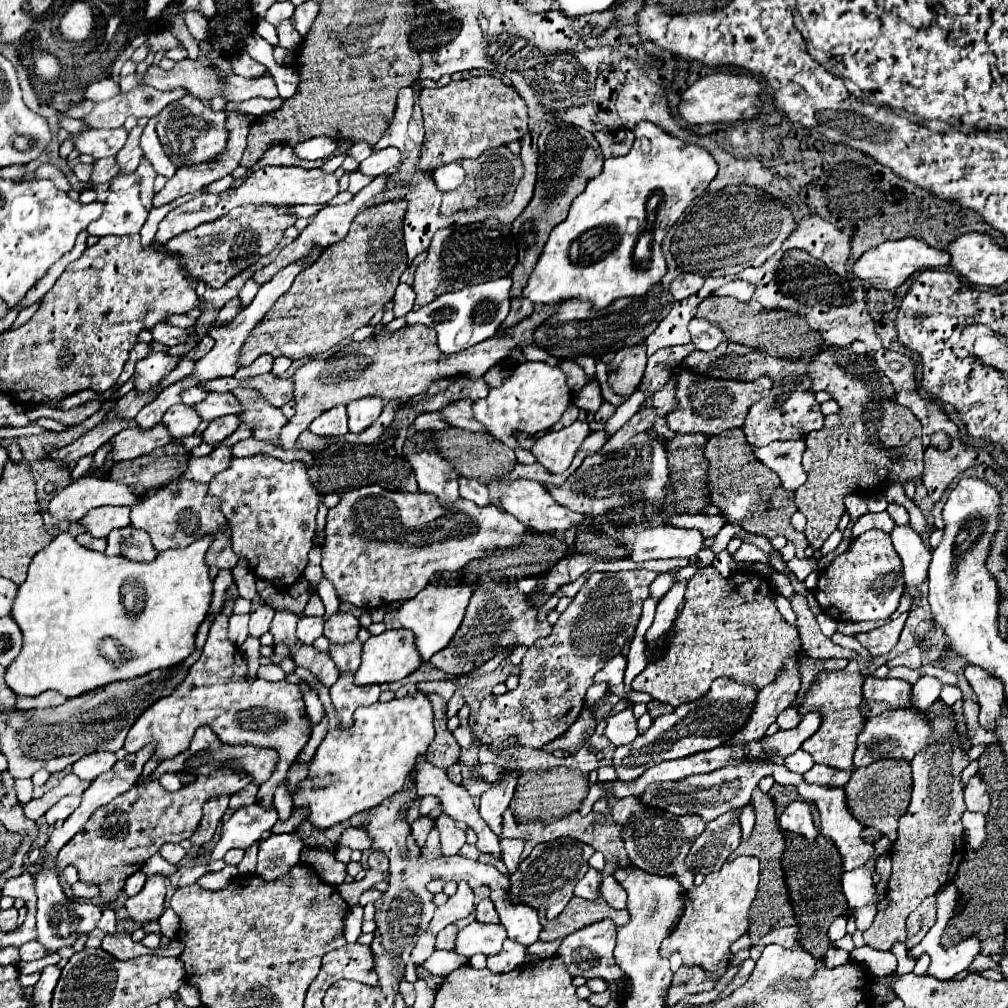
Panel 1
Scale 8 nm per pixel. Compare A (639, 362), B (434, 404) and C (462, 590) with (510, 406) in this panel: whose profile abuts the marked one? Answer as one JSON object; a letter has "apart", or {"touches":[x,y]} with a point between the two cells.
{"A":"apart","B":{"touches":[484,397]},"C":"apart"}

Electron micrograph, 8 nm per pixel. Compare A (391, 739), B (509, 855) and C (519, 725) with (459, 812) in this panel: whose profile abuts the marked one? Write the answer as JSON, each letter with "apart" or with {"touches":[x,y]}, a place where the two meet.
{"A":{"touches":[416,762]},"B":{"touches":[501,849]},"C":"apart"}

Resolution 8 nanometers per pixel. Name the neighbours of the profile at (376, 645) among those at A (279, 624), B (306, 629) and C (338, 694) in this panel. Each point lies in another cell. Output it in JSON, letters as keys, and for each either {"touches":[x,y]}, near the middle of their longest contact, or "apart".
{"A":"apart","B":"apart","C":{"touches":[363,684]}}

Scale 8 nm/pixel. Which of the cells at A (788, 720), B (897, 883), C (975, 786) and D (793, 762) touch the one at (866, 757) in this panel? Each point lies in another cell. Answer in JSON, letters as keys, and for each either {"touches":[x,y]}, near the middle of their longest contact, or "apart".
{"A":"apart","B":{"touches":[930,732]},"C":"apart","D":"apart"}

